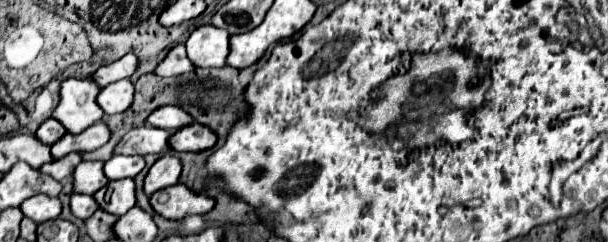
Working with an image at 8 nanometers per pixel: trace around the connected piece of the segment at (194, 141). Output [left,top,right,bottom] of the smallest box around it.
[168,122,216,152]

